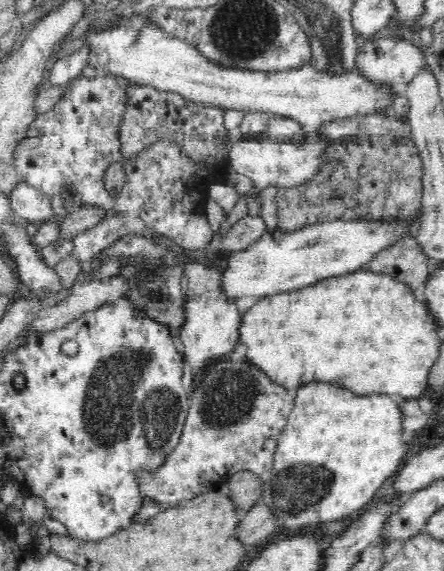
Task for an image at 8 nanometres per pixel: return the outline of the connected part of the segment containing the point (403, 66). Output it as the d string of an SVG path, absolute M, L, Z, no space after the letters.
M409 38L402 39L378 39L364 42L358 48L357 66L365 72L367 78L372 79L375 84L383 84L387 88L392 85L412 83L424 70L426 59L424 58L424 47L415 46Z

